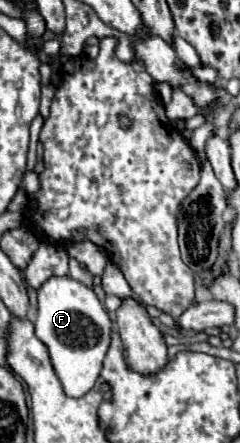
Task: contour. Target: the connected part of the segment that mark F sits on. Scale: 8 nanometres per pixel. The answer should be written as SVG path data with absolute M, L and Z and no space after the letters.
M54 276L38 290L36 336L46 344L52 366L68 396L80 398L94 388L110 344L110 328L112 320L104 312L98 296L78 280Z

